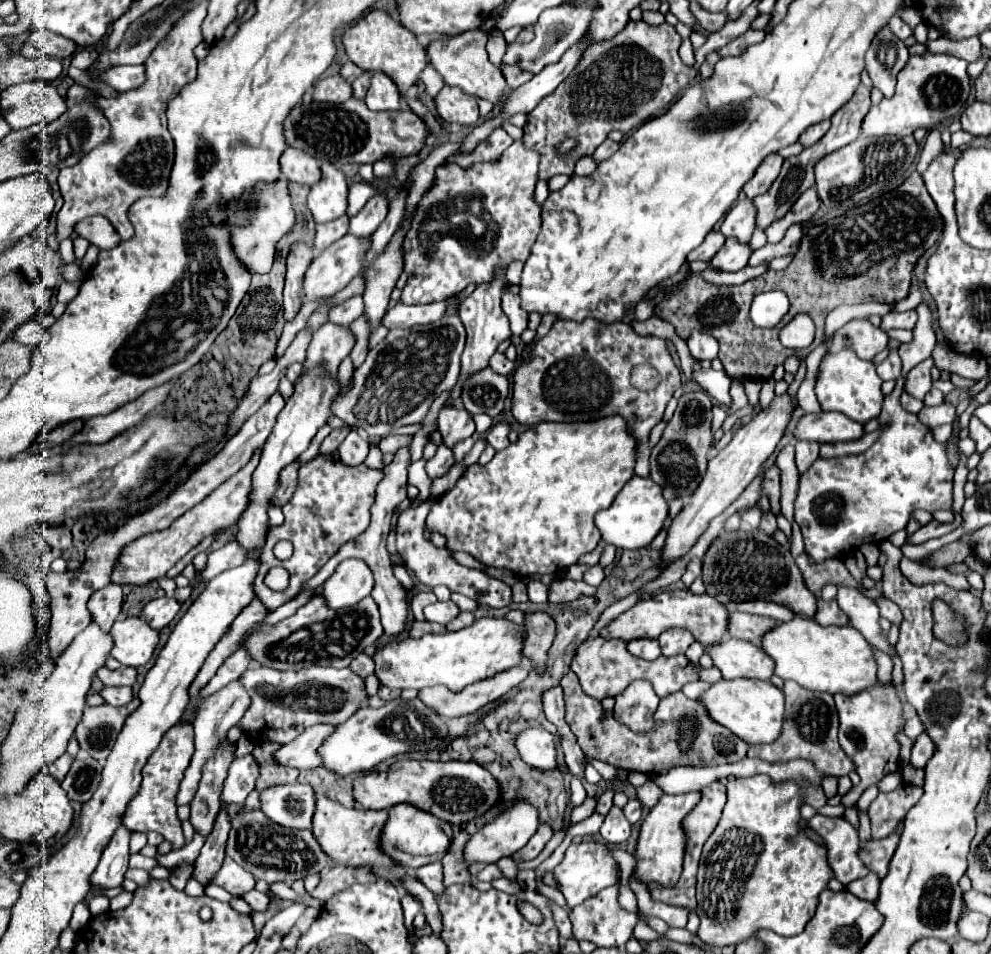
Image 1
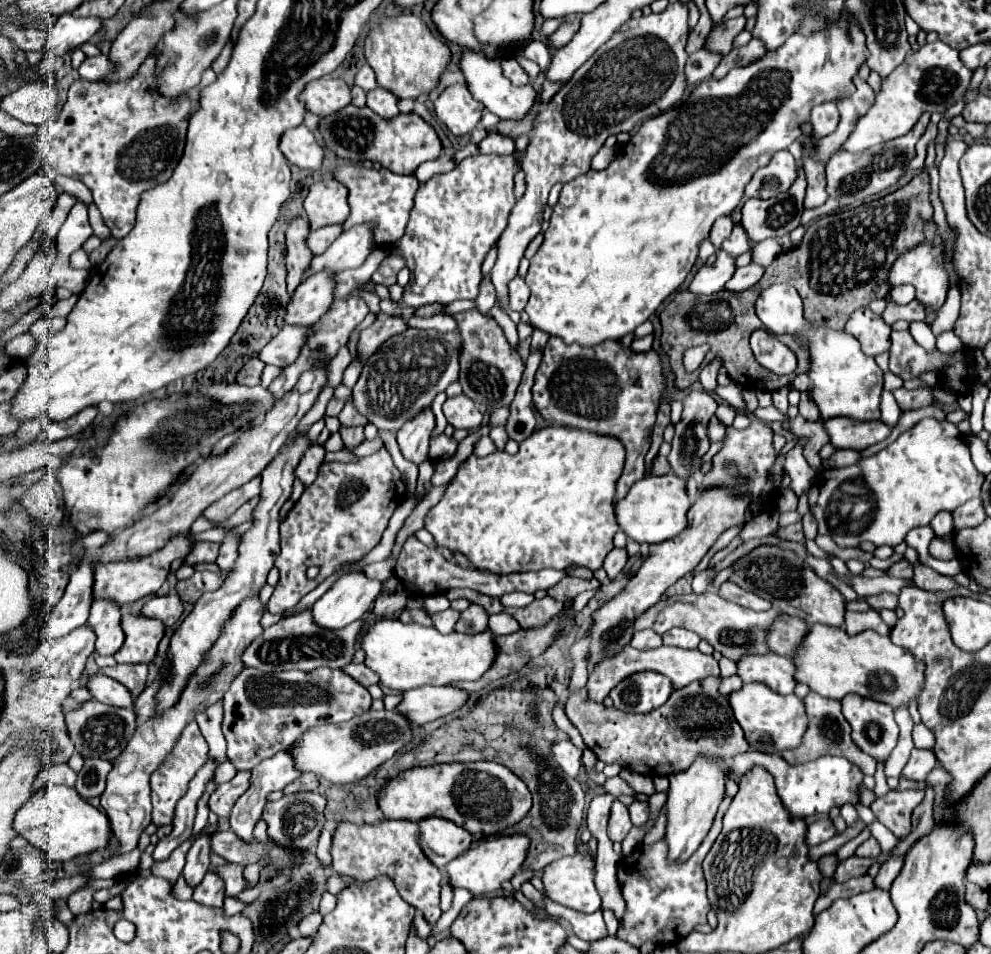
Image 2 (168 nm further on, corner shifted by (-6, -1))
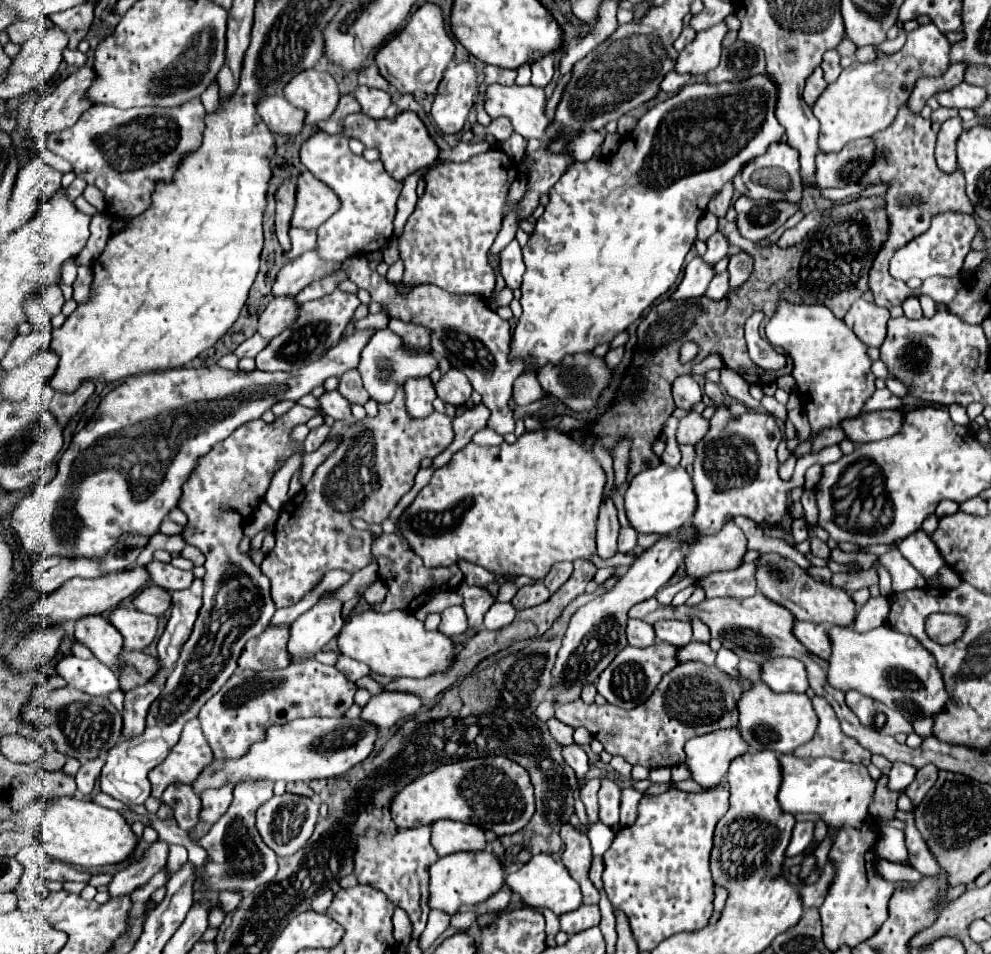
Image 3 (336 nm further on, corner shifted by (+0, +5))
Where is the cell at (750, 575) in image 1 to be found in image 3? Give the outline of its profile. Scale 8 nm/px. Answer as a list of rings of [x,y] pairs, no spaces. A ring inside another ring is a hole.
[[[775,552],[771,554],[761,554],[755,560],[755,580],[757,580],[757,590],[767,596],[769,600],[785,606],[791,610],[791,614],[797,620],[805,622],[815,622],[815,624],[825,624],[825,626],[851,626],[855,618],[855,604],[851,596],[843,590],[833,586],[831,582],[815,580],[813,576],[807,574],[807,570],[799,568],[793,560],[783,558]]]

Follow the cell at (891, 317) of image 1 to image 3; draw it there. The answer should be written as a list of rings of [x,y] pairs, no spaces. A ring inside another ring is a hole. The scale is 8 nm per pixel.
[[[903,106],[895,122],[889,128],[885,128],[885,132],[877,132],[873,140],[877,142],[877,158],[873,166],[867,170],[867,174],[863,176],[863,182],[865,184],[881,184],[881,182],[889,184],[885,200],[887,200],[887,212],[889,212],[889,222],[891,222],[889,238],[879,250],[873,262],[873,268],[869,270],[869,286],[875,294],[875,304],[889,310],[893,306],[901,306],[911,296],[915,298],[929,296],[937,304],[947,304],[955,298],[957,290],[963,286],[965,274],[953,276],[953,278],[935,276],[935,278],[925,280],[921,288],[911,290],[907,288],[905,282],[893,278],[887,268],[889,268],[889,260],[893,252],[901,248],[903,244],[907,244],[911,238],[923,234],[929,228],[931,218],[937,216],[937,212],[945,212],[945,208],[947,212],[961,212],[961,214],[973,212],[973,206],[969,204],[969,198],[965,196],[965,178],[959,170],[953,174],[945,174],[937,168],[935,158],[933,158],[935,132],[931,130],[931,122],[923,120],[919,114],[917,116],[911,114],[907,106]]]

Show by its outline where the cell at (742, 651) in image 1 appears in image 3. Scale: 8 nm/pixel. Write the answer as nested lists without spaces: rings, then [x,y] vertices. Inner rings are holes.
[[[795,658],[767,660],[761,666],[761,680],[773,692],[805,692],[809,686],[805,666]]]

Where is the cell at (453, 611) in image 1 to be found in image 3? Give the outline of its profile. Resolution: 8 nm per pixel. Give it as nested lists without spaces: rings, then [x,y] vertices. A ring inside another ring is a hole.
[[[463,606],[445,608],[441,612],[439,630],[445,636],[459,636],[459,634],[463,634],[467,630],[467,618],[465,618],[465,612],[463,612]]]

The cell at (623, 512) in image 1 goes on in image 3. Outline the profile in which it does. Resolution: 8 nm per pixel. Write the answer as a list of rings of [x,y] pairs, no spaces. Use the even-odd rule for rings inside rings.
[[[663,462],[657,468],[639,472],[631,480],[623,498],[625,498],[625,514],[631,522],[631,526],[641,534],[677,532],[677,528],[681,528],[683,524],[689,522],[689,518],[693,516],[695,506],[697,506],[691,476],[681,466],[671,468]]]

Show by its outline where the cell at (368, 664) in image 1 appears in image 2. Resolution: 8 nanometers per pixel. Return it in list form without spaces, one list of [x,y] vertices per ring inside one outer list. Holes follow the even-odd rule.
[[[347,664],[343,668],[351,678],[355,678],[359,684],[369,688],[371,684],[379,684],[379,676],[375,676],[371,670],[367,670],[365,664]]]

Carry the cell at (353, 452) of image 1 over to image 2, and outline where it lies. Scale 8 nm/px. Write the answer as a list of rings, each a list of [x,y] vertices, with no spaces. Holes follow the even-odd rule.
[[[341,426],[339,434],[341,434],[347,448],[353,448],[353,446],[357,446],[357,444],[361,444],[365,440],[361,426]]]

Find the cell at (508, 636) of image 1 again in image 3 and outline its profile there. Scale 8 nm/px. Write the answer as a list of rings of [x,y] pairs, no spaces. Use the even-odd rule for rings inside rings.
[[[361,612],[353,614],[339,632],[341,654],[359,660],[371,668],[371,672],[389,678],[425,678],[441,672],[449,672],[457,660],[457,644],[439,630],[427,630],[421,620],[411,612]]]

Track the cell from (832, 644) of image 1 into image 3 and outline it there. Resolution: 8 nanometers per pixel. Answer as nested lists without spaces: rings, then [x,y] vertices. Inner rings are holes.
[[[879,626],[865,634],[859,634],[853,628],[829,628],[829,640],[831,656],[827,660],[827,682],[833,688],[839,688],[841,692],[857,690],[871,696],[895,712],[901,712],[907,722],[913,722],[915,718],[929,718],[945,706],[947,692],[935,658],[917,644],[915,638],[899,634],[893,628]]]

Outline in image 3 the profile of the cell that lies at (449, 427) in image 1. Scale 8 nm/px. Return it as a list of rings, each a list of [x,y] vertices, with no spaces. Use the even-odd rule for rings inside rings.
[[[451,368],[447,374],[443,374],[441,380],[435,384],[435,390],[443,402],[453,404],[455,408],[467,406],[467,402],[471,400],[471,392],[473,392],[467,376],[459,372],[457,368]]]

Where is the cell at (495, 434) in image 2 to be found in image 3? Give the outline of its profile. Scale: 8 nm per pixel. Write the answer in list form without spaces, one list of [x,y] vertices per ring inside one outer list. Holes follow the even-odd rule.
[[[355,256],[345,260],[343,270],[349,274],[359,288],[365,288],[371,298],[389,308],[391,318],[401,318],[409,322],[423,324],[431,330],[431,348],[437,354],[443,354],[457,370],[465,372],[473,390],[483,396],[483,404],[491,410],[487,428],[505,436],[515,430],[513,410],[509,408],[511,388],[517,376],[521,376],[525,364],[517,364],[517,360],[509,360],[509,322],[491,312],[481,296],[455,296],[437,286],[415,286],[407,294],[399,296],[395,284],[389,284],[385,276],[379,276],[369,268],[363,256]]]

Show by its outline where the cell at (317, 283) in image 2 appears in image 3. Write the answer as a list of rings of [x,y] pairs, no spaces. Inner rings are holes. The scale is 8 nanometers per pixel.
[[[293,296],[273,298],[259,316],[257,332],[271,340],[289,326],[293,326],[293,322],[297,320],[297,312],[299,312],[299,304],[295,302]]]

